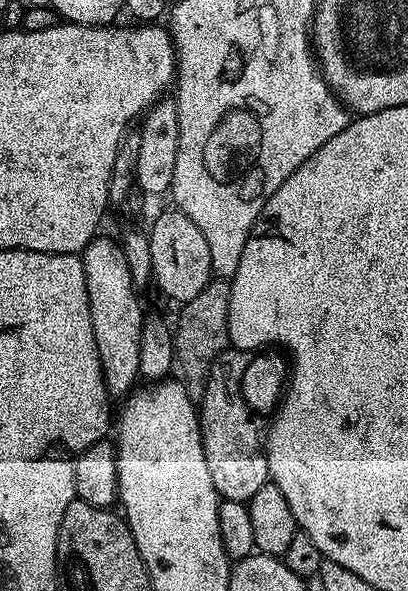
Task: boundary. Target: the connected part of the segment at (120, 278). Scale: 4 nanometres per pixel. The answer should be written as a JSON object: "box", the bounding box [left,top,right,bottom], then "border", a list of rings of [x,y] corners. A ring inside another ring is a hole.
{"box":[83,235,147,399],"border":[[[98,235],[85,246],[83,271],[87,283],[87,299],[91,311],[91,327],[95,331],[95,347],[99,351],[99,363],[110,398],[124,399],[138,384],[140,373],[140,333],[147,320],[141,310],[139,291],[131,279],[131,267],[127,267],[125,250],[116,240]]]}

